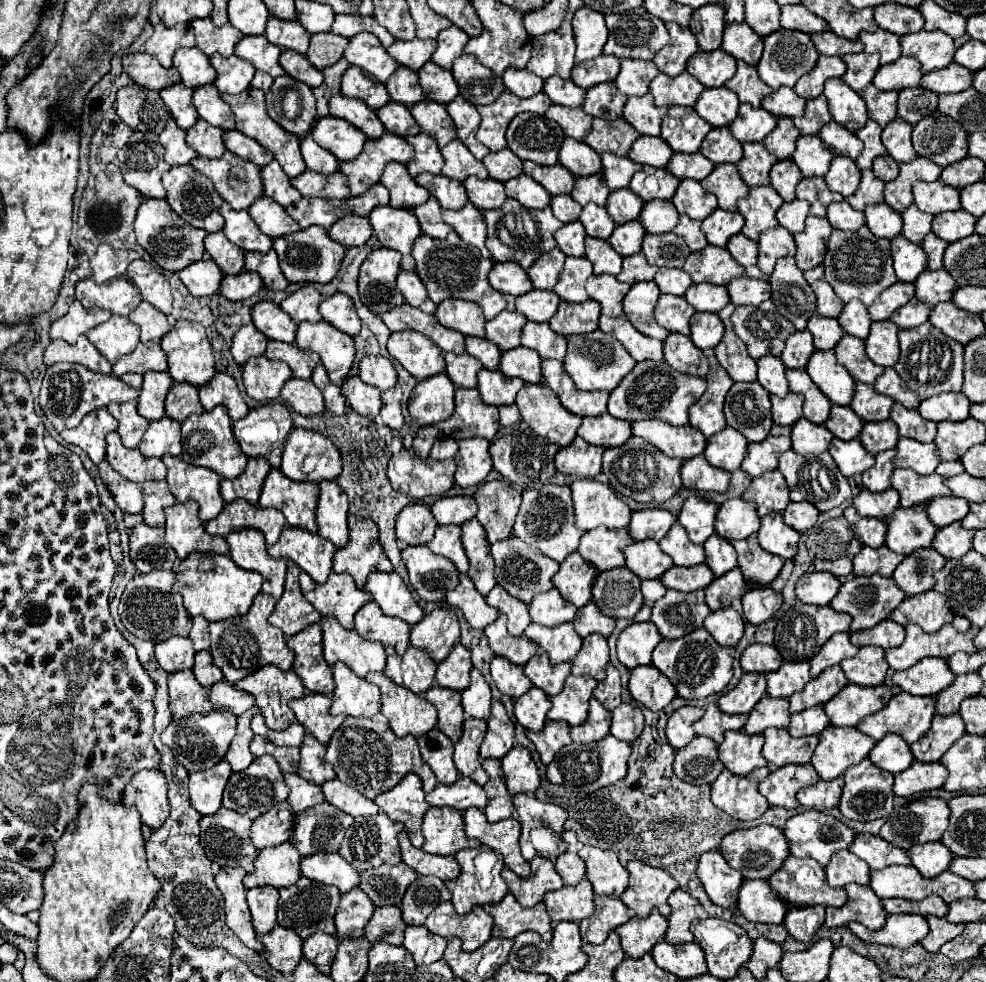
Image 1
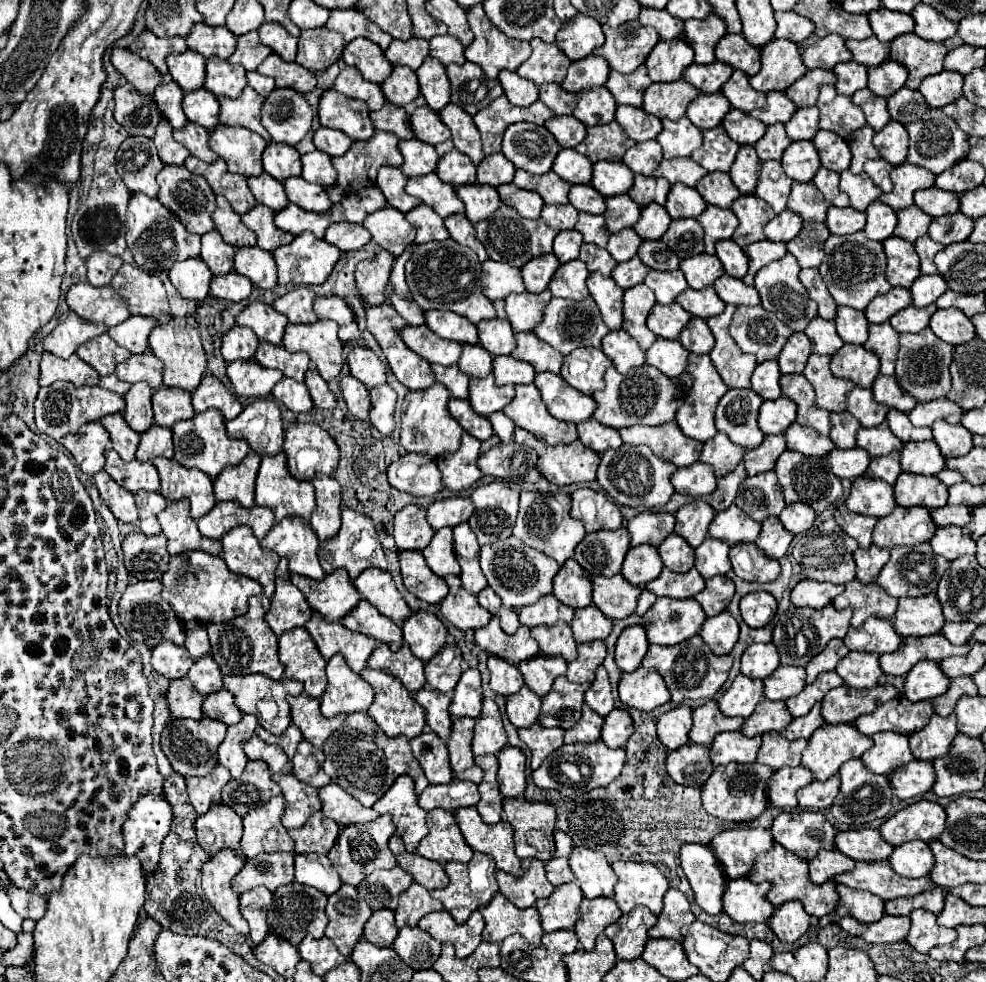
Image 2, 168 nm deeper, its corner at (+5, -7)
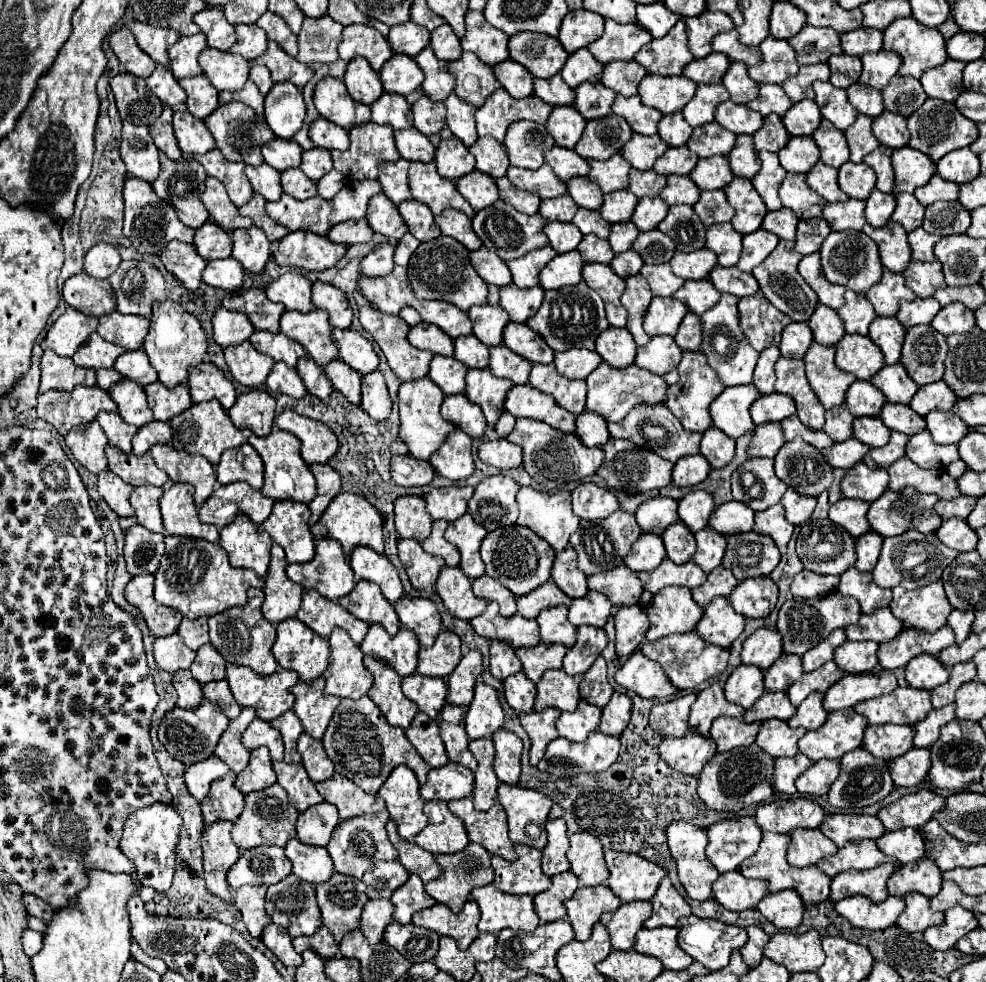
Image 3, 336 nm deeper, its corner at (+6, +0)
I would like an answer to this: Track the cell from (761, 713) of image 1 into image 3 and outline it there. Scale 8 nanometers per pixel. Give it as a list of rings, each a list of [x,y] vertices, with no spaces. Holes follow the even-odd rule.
[[[764,692],[756,704],[752,708],[748,708],[742,716],[744,722],[752,724],[752,722],[764,722],[770,718],[778,718],[778,720],[790,720],[790,716],[796,714],[796,708],[790,704],[786,694],[780,692]]]

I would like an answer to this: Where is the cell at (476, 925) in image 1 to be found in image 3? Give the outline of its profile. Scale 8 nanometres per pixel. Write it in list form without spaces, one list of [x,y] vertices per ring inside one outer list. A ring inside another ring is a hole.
[[[468,900],[460,914],[452,914],[448,906],[436,904],[412,916],[412,922],[416,926],[424,926],[428,930],[434,930],[436,934],[446,934],[454,938],[460,950],[466,950],[472,944],[472,940],[480,934],[478,920],[480,920],[480,910],[474,900]]]

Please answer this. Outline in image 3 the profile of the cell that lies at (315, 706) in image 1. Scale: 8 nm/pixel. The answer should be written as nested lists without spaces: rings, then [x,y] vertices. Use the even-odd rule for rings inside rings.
[[[324,678],[314,680],[312,684],[298,682],[290,688],[290,692],[296,696],[294,714],[300,718],[304,732],[320,740],[326,732],[334,710],[340,704],[340,698],[324,694]]]

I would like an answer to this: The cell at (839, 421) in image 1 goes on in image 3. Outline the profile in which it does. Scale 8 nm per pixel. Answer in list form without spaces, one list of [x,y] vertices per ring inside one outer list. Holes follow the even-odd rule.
[[[840,404],[836,408],[830,408],[826,412],[826,424],[824,424],[824,432],[834,440],[834,442],[844,442],[848,438],[852,438],[852,416],[850,410],[846,408],[846,404]]]

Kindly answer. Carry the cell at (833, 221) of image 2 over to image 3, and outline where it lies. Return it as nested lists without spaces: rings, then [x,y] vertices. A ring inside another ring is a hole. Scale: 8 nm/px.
[[[846,200],[846,202],[832,202],[824,206],[824,218],[828,220],[830,228],[840,230],[860,230],[864,220],[864,202],[862,200]]]

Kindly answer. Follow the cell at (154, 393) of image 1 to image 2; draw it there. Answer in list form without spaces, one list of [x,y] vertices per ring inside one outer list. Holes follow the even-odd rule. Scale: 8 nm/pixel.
[[[147,383],[131,385],[131,389],[123,395],[123,399],[125,399],[123,417],[125,417],[127,425],[137,433],[143,433],[153,425],[151,395],[153,395],[153,391],[149,389]]]

